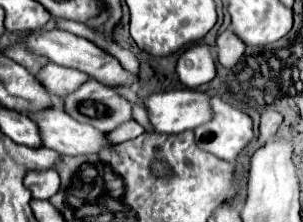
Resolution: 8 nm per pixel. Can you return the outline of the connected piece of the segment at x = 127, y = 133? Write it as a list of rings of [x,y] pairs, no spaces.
[[[131,119],[131,123],[125,123],[123,127],[119,127],[117,131],[113,133],[107,133],[107,141],[111,141],[111,145],[117,145],[121,141],[127,141],[127,139],[133,139],[133,137],[139,137],[143,133],[143,127]]]

